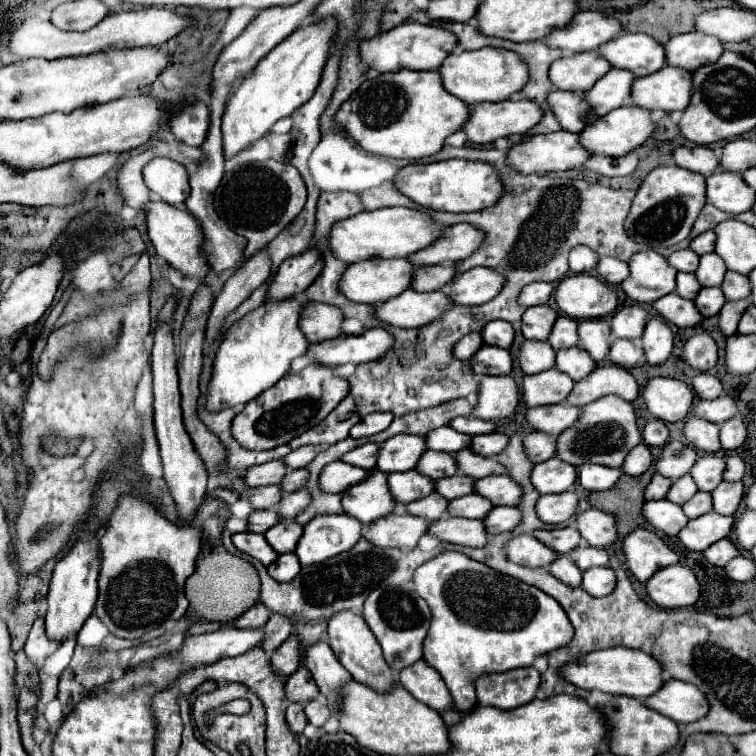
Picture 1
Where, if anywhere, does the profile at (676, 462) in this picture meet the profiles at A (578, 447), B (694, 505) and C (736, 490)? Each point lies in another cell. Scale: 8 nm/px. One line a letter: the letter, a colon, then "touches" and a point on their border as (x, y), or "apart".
A: apart
B: apart
C: apart

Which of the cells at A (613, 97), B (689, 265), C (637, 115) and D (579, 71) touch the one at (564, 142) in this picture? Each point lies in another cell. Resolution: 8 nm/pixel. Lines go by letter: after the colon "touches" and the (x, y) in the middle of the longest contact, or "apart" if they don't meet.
A: apart
B: apart
C: touches (584, 145)
D: apart

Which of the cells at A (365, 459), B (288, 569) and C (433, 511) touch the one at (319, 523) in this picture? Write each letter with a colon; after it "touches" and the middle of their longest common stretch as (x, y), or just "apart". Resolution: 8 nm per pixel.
A: apart
B: touches (297, 558)
C: apart

